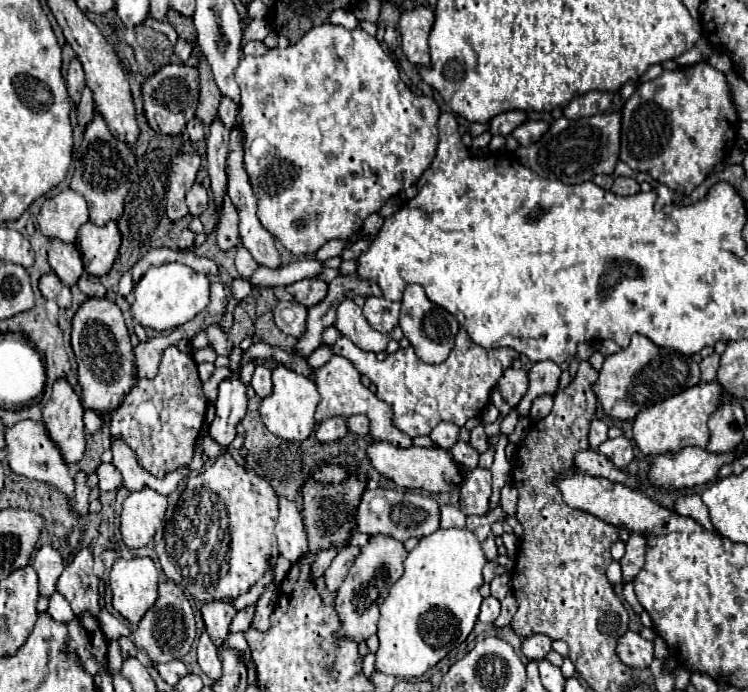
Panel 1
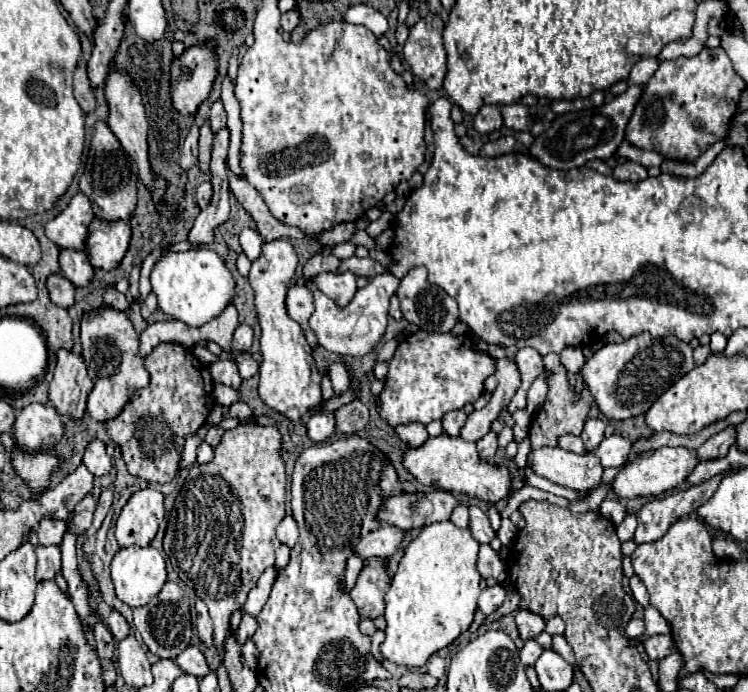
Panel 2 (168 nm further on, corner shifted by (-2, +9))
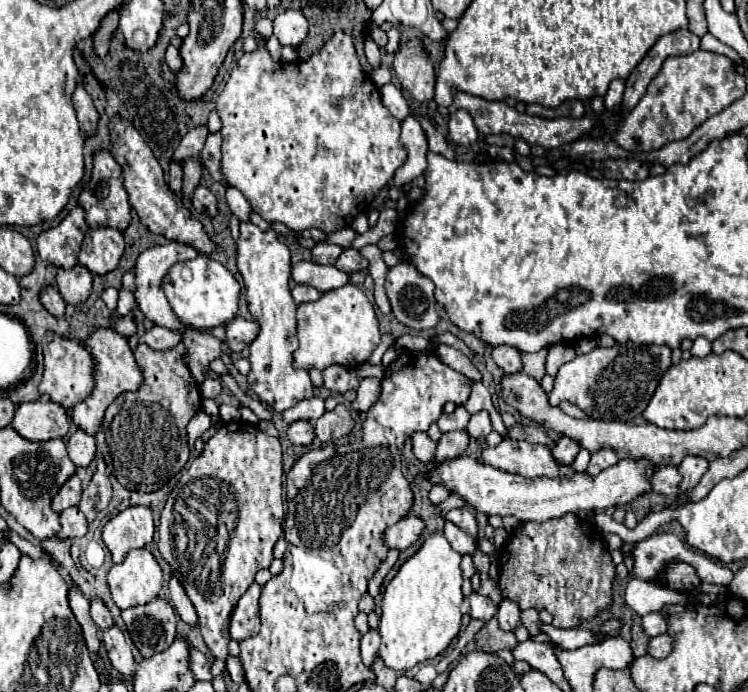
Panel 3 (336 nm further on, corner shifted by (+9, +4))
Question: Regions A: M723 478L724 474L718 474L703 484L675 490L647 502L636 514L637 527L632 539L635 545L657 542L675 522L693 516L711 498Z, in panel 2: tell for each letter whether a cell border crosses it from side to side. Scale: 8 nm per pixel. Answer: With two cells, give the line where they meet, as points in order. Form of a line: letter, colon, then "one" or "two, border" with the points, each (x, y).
A: one

